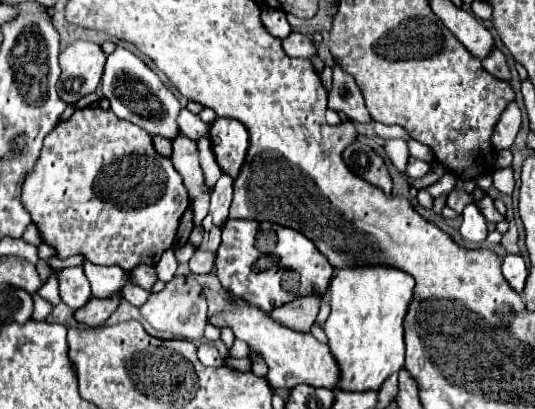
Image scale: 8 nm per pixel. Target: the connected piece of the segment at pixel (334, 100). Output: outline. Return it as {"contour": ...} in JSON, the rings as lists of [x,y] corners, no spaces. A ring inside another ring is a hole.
{"contour":[[[336,59],[332,65],[332,87],[328,91],[328,107],[332,111],[346,113],[352,121],[360,121],[360,123],[372,121],[372,117],[364,105],[360,87],[356,85],[354,77],[340,67],[340,63]]]}

